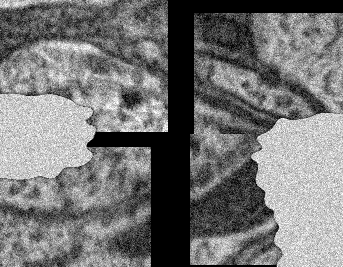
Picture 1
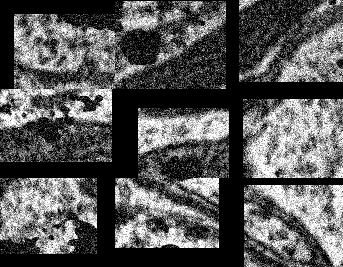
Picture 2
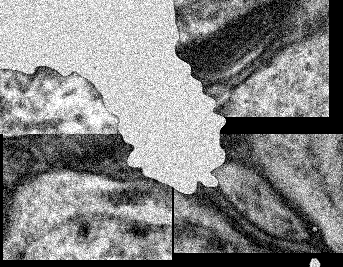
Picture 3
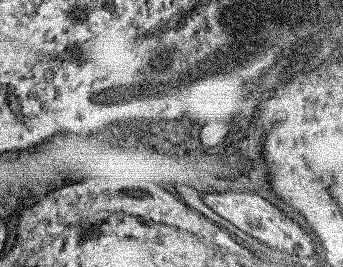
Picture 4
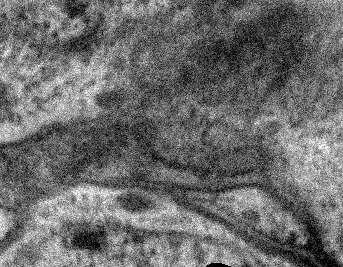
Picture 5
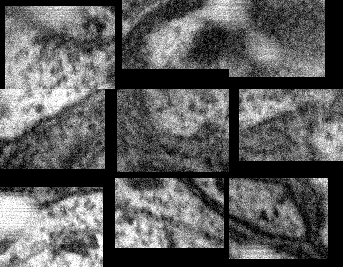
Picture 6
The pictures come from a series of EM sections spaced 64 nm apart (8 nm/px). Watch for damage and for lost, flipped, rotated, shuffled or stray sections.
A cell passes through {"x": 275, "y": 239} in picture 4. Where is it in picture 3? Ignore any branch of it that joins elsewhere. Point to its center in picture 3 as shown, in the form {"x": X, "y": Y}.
{"x": 247, "y": 190}

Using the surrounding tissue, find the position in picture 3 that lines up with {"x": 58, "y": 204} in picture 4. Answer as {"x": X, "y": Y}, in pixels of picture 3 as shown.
{"x": 59, "y": 191}

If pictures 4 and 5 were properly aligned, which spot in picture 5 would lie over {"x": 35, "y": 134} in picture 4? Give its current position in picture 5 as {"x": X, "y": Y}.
{"x": 30, "y": 131}

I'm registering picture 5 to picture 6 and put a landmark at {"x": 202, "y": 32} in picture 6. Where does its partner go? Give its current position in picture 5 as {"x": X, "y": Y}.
{"x": 189, "y": 58}

